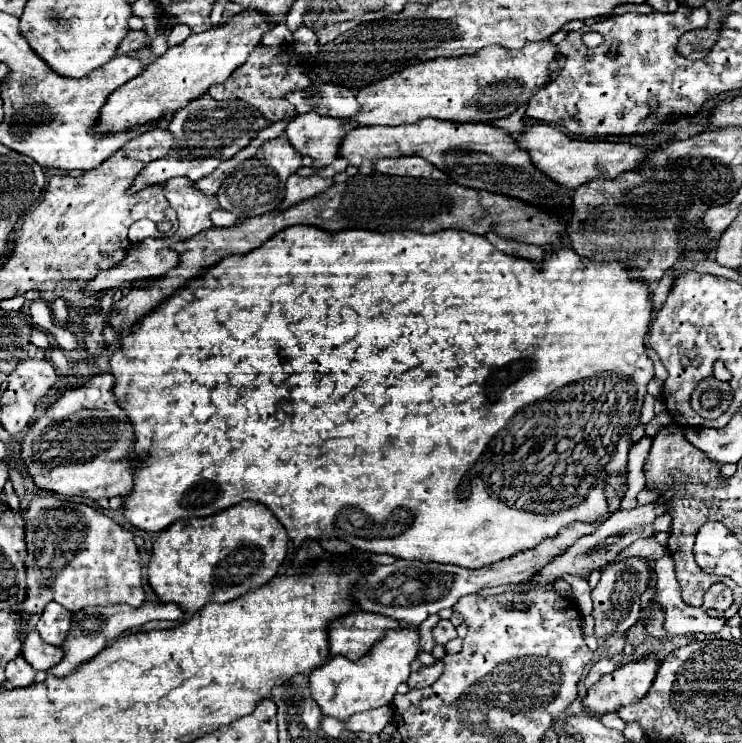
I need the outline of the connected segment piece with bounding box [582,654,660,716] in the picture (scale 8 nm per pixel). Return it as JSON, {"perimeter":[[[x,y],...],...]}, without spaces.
{"perimeter":[[[648,654],[642,660],[638,660],[638,662],[622,664],[612,674],[602,676],[602,680],[596,682],[588,690],[588,694],[582,700],[582,704],[588,710],[592,710],[596,716],[602,716],[602,714],[608,714],[608,712],[616,712],[616,708],[622,708],[622,706],[628,706],[628,704],[636,704],[650,690],[650,684],[654,680],[656,672],[658,672],[658,666],[660,666],[660,660],[656,658],[656,654]]]}

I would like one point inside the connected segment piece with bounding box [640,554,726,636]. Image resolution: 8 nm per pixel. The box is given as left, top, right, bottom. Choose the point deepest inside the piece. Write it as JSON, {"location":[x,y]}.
{"location":[680,619]}

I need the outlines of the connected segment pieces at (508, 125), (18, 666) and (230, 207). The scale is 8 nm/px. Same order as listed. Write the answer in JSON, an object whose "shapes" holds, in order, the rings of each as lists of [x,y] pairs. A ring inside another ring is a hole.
{"shapes":[[[[522,104],[520,108],[518,108],[518,112],[514,112],[512,116],[508,116],[508,118],[502,118],[502,120],[494,120],[492,122],[492,126],[496,126],[496,128],[502,128],[502,130],[506,130],[508,134],[512,134],[512,136],[516,136],[516,134],[520,134],[522,130],[524,130],[524,122],[523,117],[525,115],[527,104]]],[[[22,656],[10,660],[6,666],[6,680],[12,688],[26,688],[34,684],[34,676],[36,676],[36,670]]],[[[286,136],[264,142],[254,158],[240,164],[240,168],[236,168],[236,172],[232,172],[224,180],[218,192],[220,208],[228,212],[242,212],[242,214],[266,214],[278,210],[278,206],[284,200],[286,180],[300,166],[302,166],[302,156],[288,144]]]]}

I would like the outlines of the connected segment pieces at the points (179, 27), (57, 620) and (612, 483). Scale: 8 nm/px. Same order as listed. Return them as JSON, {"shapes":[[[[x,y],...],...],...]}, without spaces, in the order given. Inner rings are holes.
{"shapes":[[[[176,24],[168,36],[168,46],[176,46],[176,44],[182,44],[188,36],[192,34],[192,28],[186,26],[186,24]]],[[[50,602],[38,624],[36,624],[36,630],[40,632],[40,638],[46,642],[46,644],[52,644],[52,646],[60,646],[68,634],[68,628],[70,628],[70,612],[60,606],[58,602]]],[[[626,476],[622,478],[608,478],[608,488],[606,488],[606,496],[608,496],[608,504],[610,504],[610,512],[608,516],[612,514],[612,510],[618,510],[620,508],[620,500],[624,496],[624,484],[626,484]]]]}

